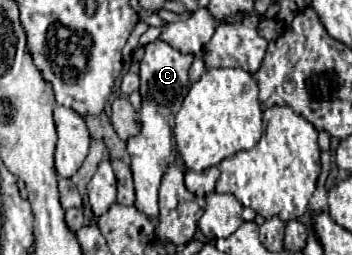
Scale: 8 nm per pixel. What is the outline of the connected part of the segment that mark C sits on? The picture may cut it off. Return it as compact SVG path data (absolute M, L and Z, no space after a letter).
M150 42L144 46L146 54L140 62L140 94L142 94L142 112L140 112L140 124L142 130L138 136L128 140L128 154L130 154L130 166L134 174L134 186L136 186L136 208L144 212L148 218L158 218L158 188L162 174L166 172L168 164L172 162L172 128L168 114L176 114L178 106L182 106L184 92L188 92L188 68L194 60L194 56L180 54L166 42Z

